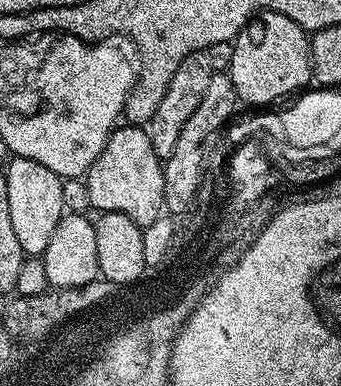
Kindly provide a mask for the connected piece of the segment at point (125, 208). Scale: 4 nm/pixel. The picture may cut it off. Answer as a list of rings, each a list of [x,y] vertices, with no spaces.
[[[125,124],[116,127],[110,134],[109,141],[105,143],[100,157],[97,158],[85,175],[88,185],[88,197],[91,208],[98,213],[120,212],[140,227],[147,227],[154,220],[161,218],[165,203],[163,162],[156,157],[156,151],[152,147],[151,138],[148,137],[143,126],[137,124]]]

